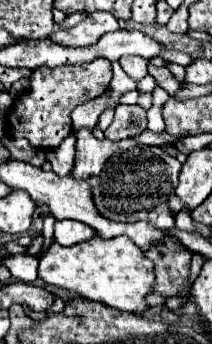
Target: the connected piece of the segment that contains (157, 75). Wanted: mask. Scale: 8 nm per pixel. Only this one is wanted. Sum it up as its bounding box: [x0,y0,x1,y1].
[149,64,181,94]

